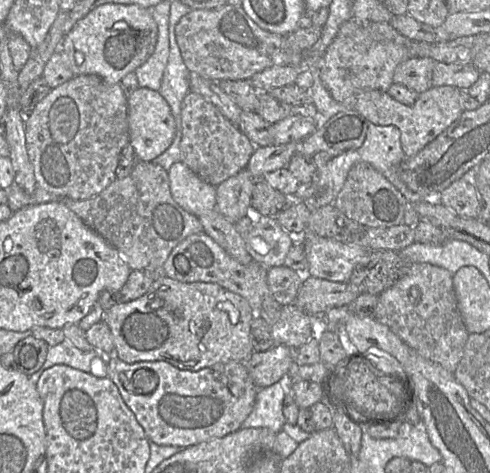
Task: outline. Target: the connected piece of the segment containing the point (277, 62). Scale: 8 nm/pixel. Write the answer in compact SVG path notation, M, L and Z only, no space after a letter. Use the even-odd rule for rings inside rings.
M225 4L216 9L191 10L181 17L175 29L176 40L182 59L190 72L212 80L247 80L258 72L273 66L292 65L300 68L310 48L302 53L292 52L285 47L282 35L262 29L244 11L243 7Z

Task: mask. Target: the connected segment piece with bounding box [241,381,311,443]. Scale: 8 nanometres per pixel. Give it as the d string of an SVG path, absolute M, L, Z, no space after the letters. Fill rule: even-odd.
M286 381L259 388L253 410L242 423L241 428L267 428L275 434L283 431L297 443L308 439L311 433L304 431L297 424L289 424L285 421L283 402L286 394Z

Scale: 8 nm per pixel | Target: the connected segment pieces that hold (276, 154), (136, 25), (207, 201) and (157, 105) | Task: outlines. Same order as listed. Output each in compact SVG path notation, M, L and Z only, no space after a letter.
M297 143L279 146L256 147L246 169L255 180L266 173L287 167L294 155L297 154Z
M106 3L97 6L75 23L64 36L59 51L67 58L67 65L75 76L95 74L109 84L120 84L126 74L135 71L152 55L157 37L158 28L152 17L151 9L137 4Z
M182 161L170 167L168 177L173 199L185 211L199 217L216 210L216 187L202 180Z
M139 87L128 97L128 124L130 145L140 161L151 162L161 155L175 137L175 120L170 107L159 91Z

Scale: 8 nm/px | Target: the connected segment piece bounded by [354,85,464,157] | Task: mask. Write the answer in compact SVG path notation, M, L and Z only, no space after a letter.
M431 86L418 94L412 105L407 106L396 101L387 92L366 90L357 95L354 110L371 124L396 126L400 131L404 155L411 157L433 141L462 114L464 110L460 106L459 94L460 89L453 86Z

